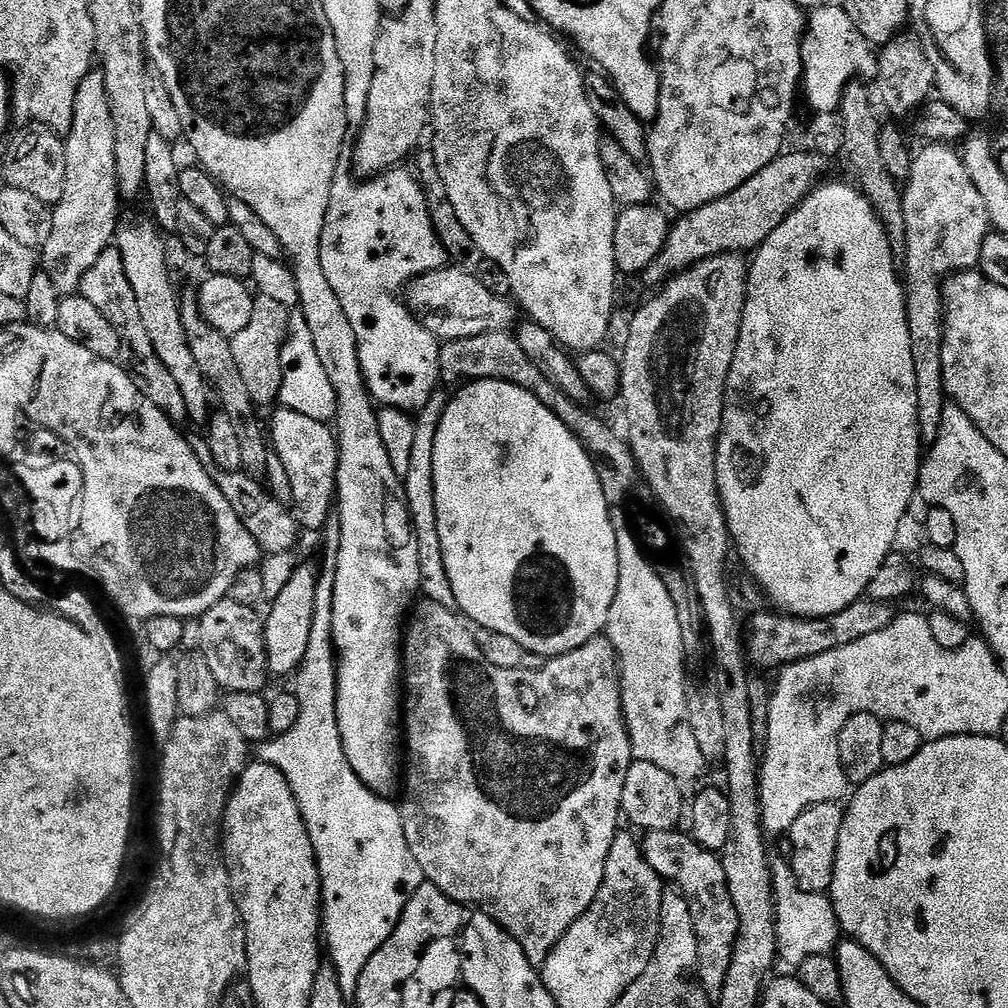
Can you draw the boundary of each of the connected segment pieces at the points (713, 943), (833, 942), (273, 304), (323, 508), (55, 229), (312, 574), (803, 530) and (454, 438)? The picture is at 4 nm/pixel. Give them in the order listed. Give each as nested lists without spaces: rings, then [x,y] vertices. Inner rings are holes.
[[[680,831],[647,833],[642,840],[644,857],[661,878],[675,886],[688,900],[694,930],[700,939],[696,963],[700,984],[707,992],[708,999],[715,1002],[722,994],[726,970],[730,970],[732,948],[736,945],[740,929],[738,910],[734,910],[734,898],[730,898],[723,859],[696,843],[687,831]]]
[[[787,859],[775,861],[772,870],[772,901],[776,907],[776,955],[781,961],[799,966],[811,955],[835,953],[842,929],[831,899],[819,892],[807,892],[798,886]]]
[[[257,295],[249,325],[231,337],[231,350],[238,365],[238,374],[242,376],[246,390],[250,390],[250,398],[257,407],[264,408],[279,399],[282,386],[281,352],[288,337],[290,320],[291,311],[288,308],[280,302]]]
[[[280,406],[272,416],[272,428],[270,424],[270,448],[281,458],[282,465],[290,476],[291,489],[293,491],[294,515],[301,529],[323,529],[328,516],[333,512],[336,504],[336,475],[338,474],[338,458],[340,448],[336,445],[335,431],[325,421],[306,418],[306,414],[298,414],[294,410]]]
[[[93,70],[82,78],[74,102],[74,122],[64,145],[66,190],[62,190],[62,198],[52,208],[52,229],[42,249],[42,270],[60,293],[76,294],[86,270],[113,243],[122,205],[114,162],[114,114],[110,114],[103,71]]]
[[[301,563],[293,572],[293,576],[282,589],[276,600],[271,601],[268,616],[264,620],[264,641],[266,642],[266,658],[268,659],[268,671],[273,677],[291,677],[299,668],[302,658],[306,658],[306,645],[310,643],[310,630],[314,627],[315,599],[318,598],[318,586],[320,572],[312,564]]]
[[[821,183],[808,197],[796,207],[793,212],[762,242],[760,247],[755,249],[750,260],[748,269],[748,293],[744,303],[744,313],[742,314],[742,330],[738,338],[738,346],[734,350],[734,362],[730,366],[728,375],[728,390],[724,398],[724,421],[720,427],[720,440],[716,444],[716,477],[718,478],[718,490],[720,500],[724,504],[724,513],[728,519],[728,534],[731,543],[740,551],[739,562],[746,569],[747,573],[756,580],[767,599],[775,605],[781,613],[788,613],[789,616],[828,616],[838,614],[839,611],[846,610],[848,606],[856,600],[861,599],[867,593],[870,586],[870,578],[878,574],[878,569],[882,567],[882,562],[897,547],[896,535],[900,532],[900,523],[904,520],[904,515],[908,512],[908,507],[918,496],[918,485],[920,483],[920,466],[922,463],[922,441],[920,438],[920,423],[918,422],[918,386],[914,378],[914,354],[910,346],[910,326],[906,318],[906,306],[904,305],[904,286],[901,277],[898,275],[898,260],[892,254],[892,247],[888,241],[886,230],[882,222],[876,217],[876,212],[870,206],[870,202],[864,197],[859,187],[848,184],[828,184]]]
[[[473,380],[460,390],[457,396],[449,399],[446,414],[442,414],[442,426],[438,426],[438,438],[434,438],[434,502],[438,510],[438,538],[442,542],[446,574],[450,574],[450,586],[454,586],[457,609],[476,628],[498,630],[498,634],[514,638],[525,653],[551,658],[578,650],[578,646],[586,646],[586,642],[607,629],[610,606],[614,606],[614,594],[618,590],[618,542],[610,505],[606,502],[606,494],[602,494],[602,482],[598,482],[596,461],[568,429],[566,422],[562,422],[562,418],[558,418],[558,414],[550,411],[541,400],[534,398],[534,394],[501,380]]]

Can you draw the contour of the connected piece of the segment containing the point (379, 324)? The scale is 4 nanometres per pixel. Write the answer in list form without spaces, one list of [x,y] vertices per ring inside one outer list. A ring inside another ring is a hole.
[[[397,166],[380,176],[361,180],[351,175],[348,177],[344,170],[337,171],[328,199],[320,257],[330,287],[334,294],[338,294],[338,302],[342,304],[342,310],[346,310],[346,318],[350,318],[350,326],[354,326],[354,338],[358,338],[358,358],[364,380],[368,383],[368,393],[377,405],[412,414],[430,402],[441,383],[441,341],[424,328],[412,315],[407,303],[395,296],[395,292],[399,288],[400,291],[407,289],[408,283],[422,274],[445,267],[449,259],[432,225],[419,179],[406,169]]]

